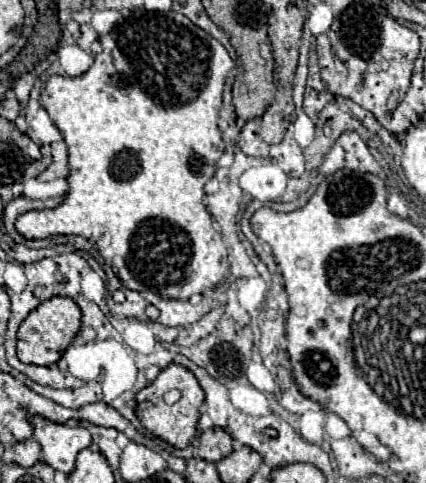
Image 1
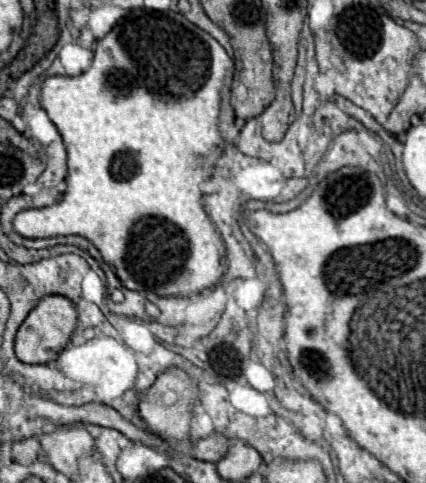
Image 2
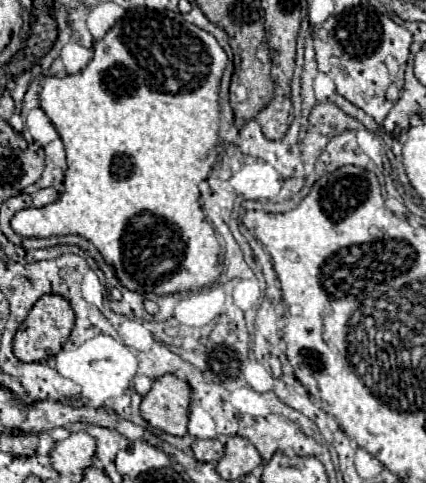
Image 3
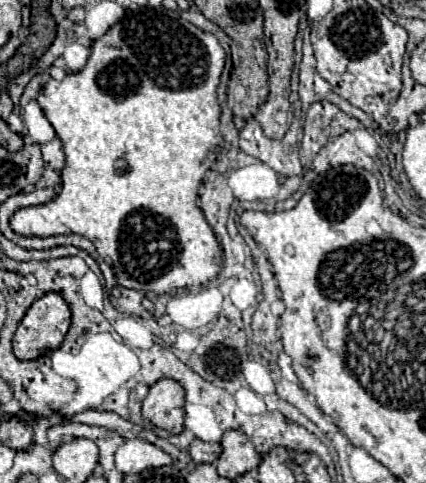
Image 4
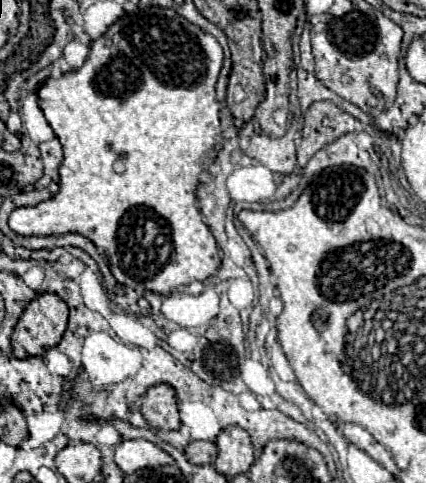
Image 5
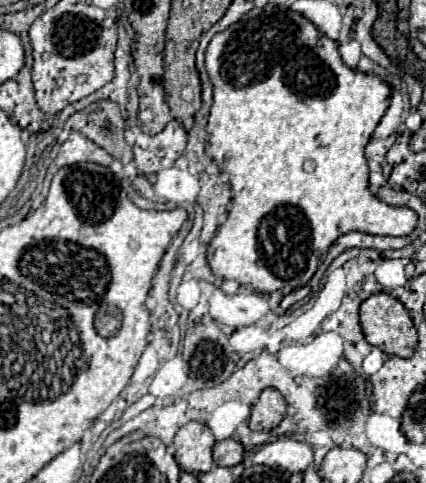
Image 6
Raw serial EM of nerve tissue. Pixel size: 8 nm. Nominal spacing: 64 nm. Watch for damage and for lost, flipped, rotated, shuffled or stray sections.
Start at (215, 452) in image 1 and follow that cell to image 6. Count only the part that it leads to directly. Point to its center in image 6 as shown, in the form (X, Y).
(228, 452)

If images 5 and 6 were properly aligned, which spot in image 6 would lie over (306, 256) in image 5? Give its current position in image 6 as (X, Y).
(119, 256)

